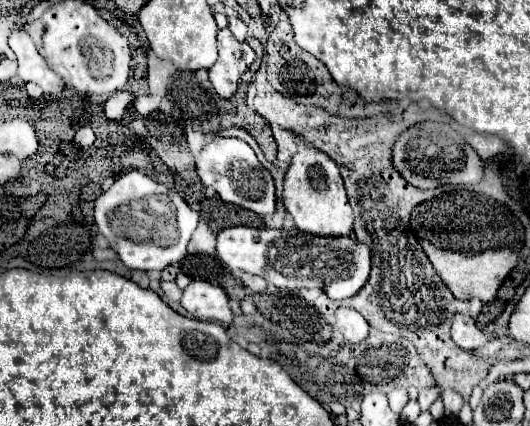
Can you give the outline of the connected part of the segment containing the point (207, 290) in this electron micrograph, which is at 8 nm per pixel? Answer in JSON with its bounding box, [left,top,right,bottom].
[180,280,232,324]

